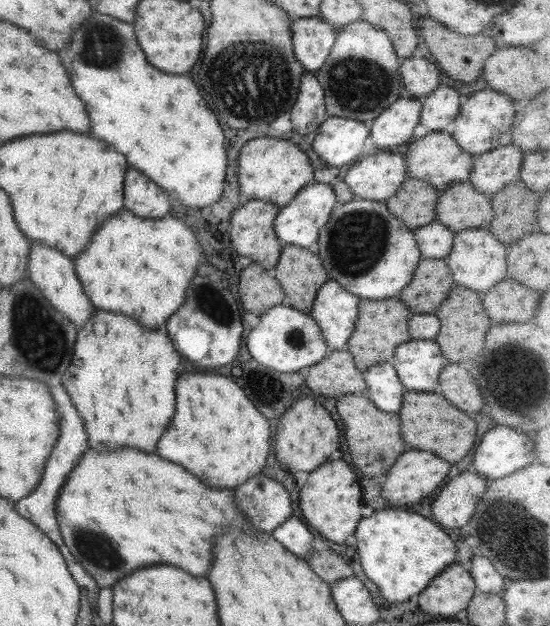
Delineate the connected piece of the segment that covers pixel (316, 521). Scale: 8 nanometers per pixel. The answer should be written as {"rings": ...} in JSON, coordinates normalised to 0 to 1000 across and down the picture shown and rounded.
{"rings":[[[596,736],[569,749],[556,770],[549,772],[542,800],[560,840],[607,869],[625,869],[629,858],[644,855],[647,840],[658,829],[653,819],[658,810],[656,781],[647,759],[625,736]]]}

